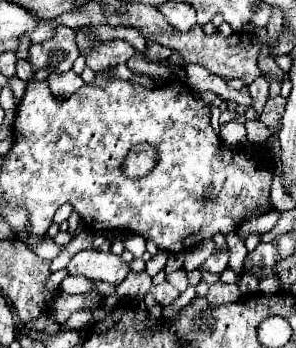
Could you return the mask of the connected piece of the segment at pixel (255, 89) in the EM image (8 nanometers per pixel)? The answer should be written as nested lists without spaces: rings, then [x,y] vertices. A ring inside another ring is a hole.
[[[258,77],[250,87],[248,87],[252,99],[254,99],[254,109],[256,109],[256,115],[262,113],[266,101],[268,101],[268,81],[264,77]]]

